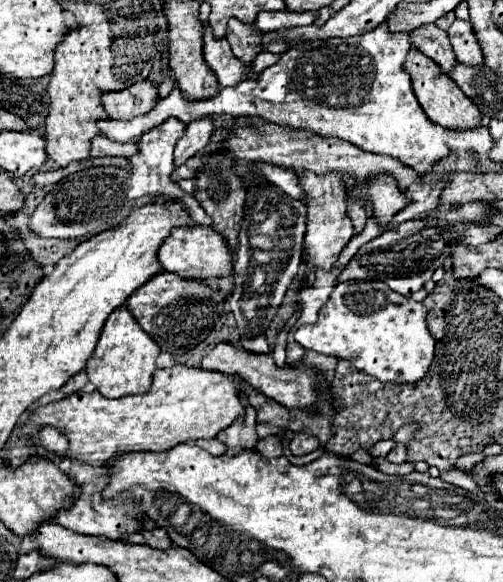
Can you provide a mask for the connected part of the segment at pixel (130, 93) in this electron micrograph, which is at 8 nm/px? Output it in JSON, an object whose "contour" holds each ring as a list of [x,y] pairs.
{"contour":[[[137,82],[119,92],[103,92],[101,100],[105,112],[113,120],[131,120],[139,114],[145,114],[151,108],[151,102],[157,98],[157,88],[153,82]]]}

